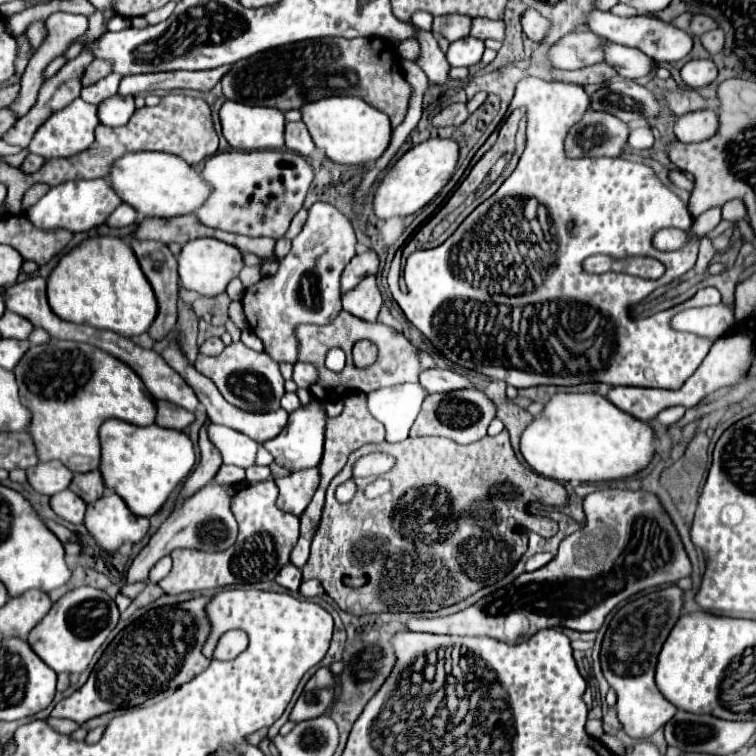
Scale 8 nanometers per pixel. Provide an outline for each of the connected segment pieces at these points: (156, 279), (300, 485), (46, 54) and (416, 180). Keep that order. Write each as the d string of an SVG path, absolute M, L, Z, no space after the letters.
M134 240L132 242L132 250L140 262L140 268L142 272L146 274L148 282L152 284L154 292L156 292L156 300L158 300L158 316L156 320L152 322L148 334L154 342L160 342L168 336L170 330L174 330L176 326L176 320L178 320L178 266L176 266L176 258L172 256L172 252L168 250L168 246L164 244L158 244L158 242L152 242L152 240Z
M318 466L288 474L284 478L276 478L276 486L280 490L278 506L290 514L300 516L308 506L312 494L316 492L318 482L320 482Z
M54 12L48 20L48 38L44 44L38 48L38 52L30 58L26 72L22 74L22 88L18 98L8 106L16 114L16 118L24 116L36 102L38 90L42 86L42 72L44 68L56 58L66 52L72 40L82 36L88 28L86 16L80 14L70 14L70 12Z
M432 138L414 148L410 148L382 178L380 186L376 188L372 210L374 216L380 220L388 220L394 216L410 216L422 210L452 178L454 168L458 162L458 144L454 140Z

